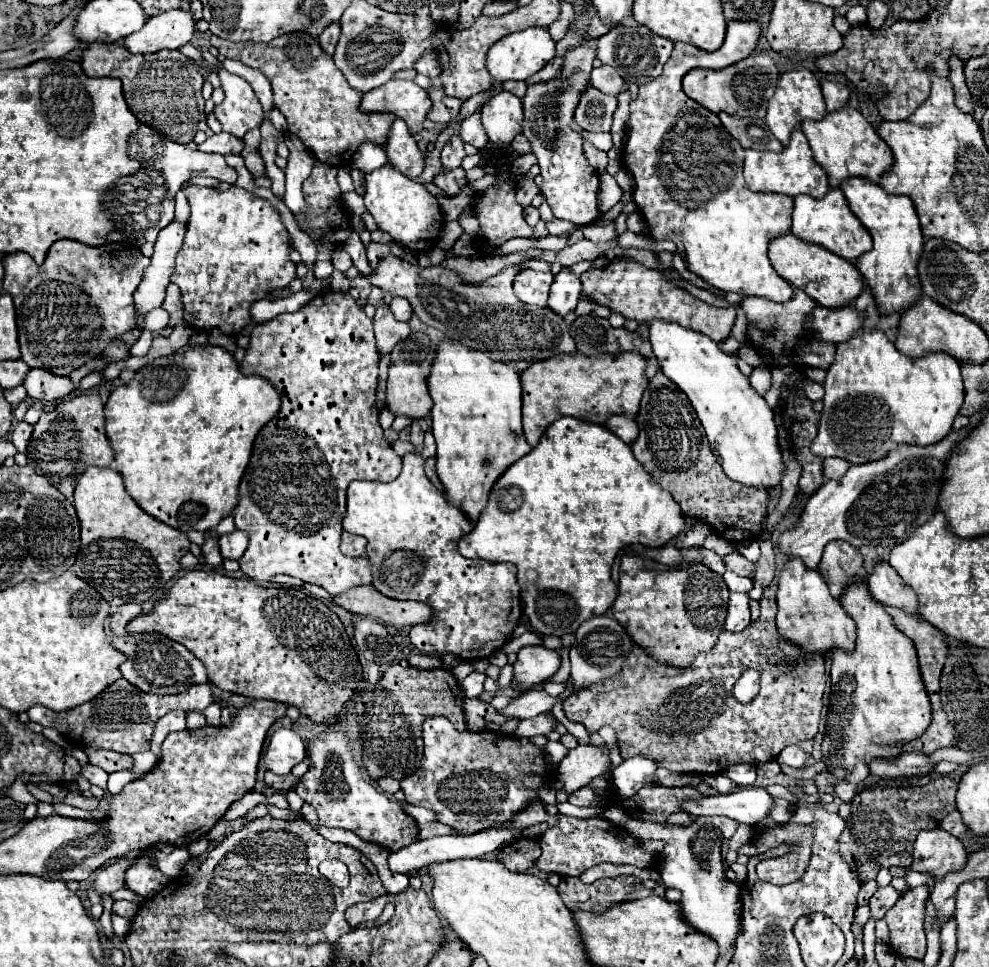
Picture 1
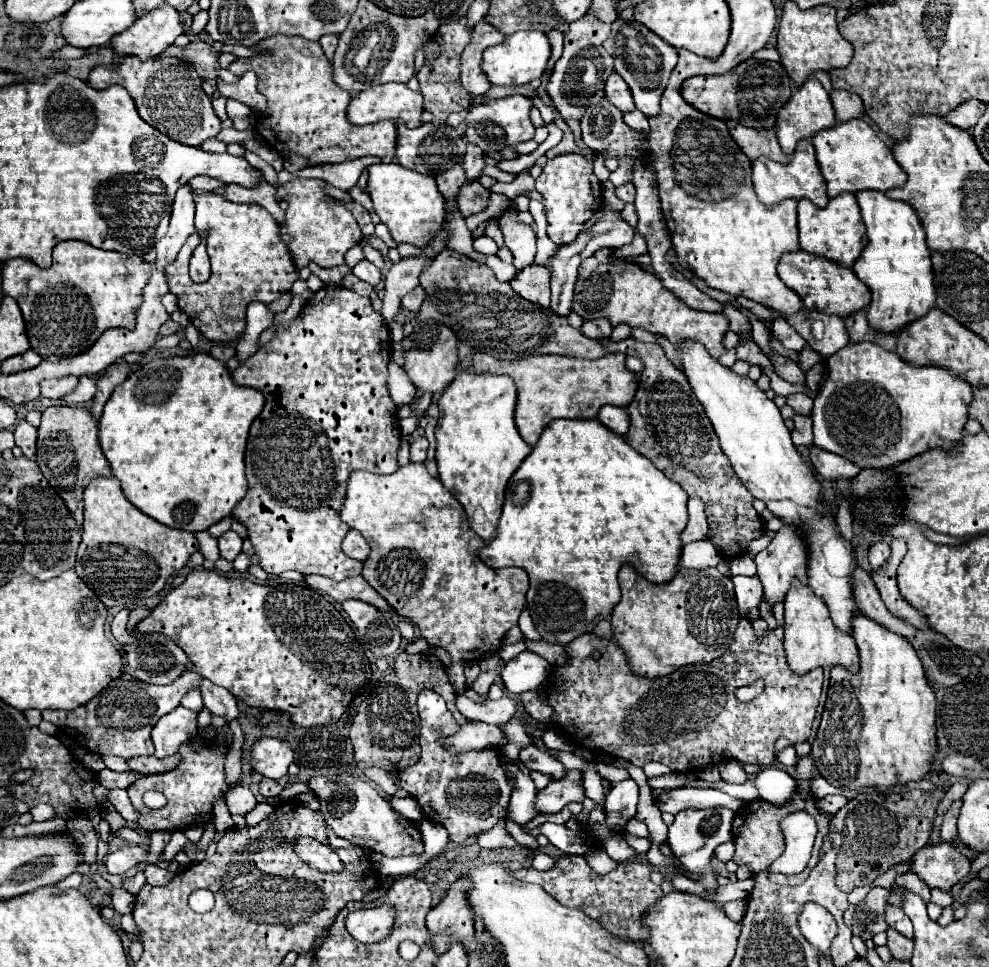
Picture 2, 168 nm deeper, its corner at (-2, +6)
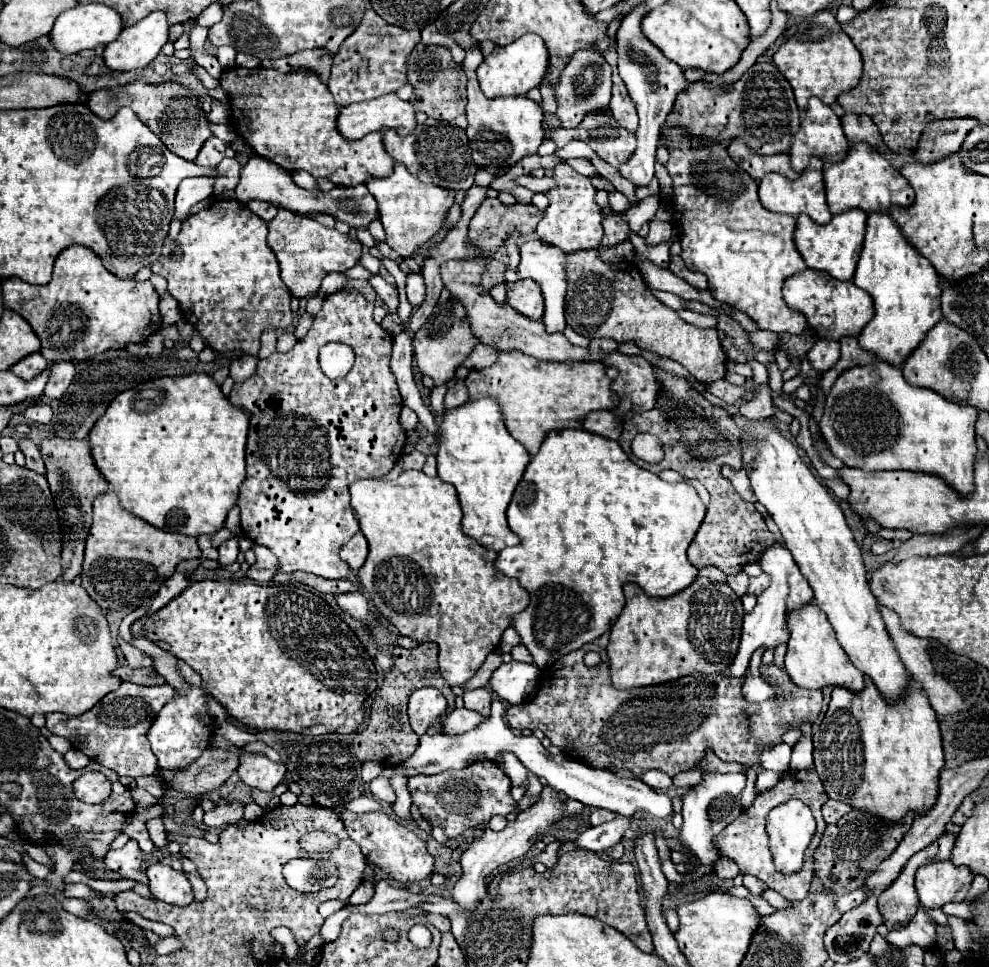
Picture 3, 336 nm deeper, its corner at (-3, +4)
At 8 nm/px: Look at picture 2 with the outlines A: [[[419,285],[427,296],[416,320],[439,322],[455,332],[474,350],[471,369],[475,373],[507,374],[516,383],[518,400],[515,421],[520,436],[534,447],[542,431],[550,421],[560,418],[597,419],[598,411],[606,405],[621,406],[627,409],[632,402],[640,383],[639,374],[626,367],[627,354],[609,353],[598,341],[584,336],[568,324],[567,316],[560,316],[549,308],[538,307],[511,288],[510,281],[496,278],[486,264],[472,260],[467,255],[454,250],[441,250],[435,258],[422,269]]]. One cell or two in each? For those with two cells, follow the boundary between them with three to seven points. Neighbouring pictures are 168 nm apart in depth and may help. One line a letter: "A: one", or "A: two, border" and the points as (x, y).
A: two, border (608, 352), (596, 358), (546, 353), (513, 360), (498, 359), (482, 351), (475, 353)

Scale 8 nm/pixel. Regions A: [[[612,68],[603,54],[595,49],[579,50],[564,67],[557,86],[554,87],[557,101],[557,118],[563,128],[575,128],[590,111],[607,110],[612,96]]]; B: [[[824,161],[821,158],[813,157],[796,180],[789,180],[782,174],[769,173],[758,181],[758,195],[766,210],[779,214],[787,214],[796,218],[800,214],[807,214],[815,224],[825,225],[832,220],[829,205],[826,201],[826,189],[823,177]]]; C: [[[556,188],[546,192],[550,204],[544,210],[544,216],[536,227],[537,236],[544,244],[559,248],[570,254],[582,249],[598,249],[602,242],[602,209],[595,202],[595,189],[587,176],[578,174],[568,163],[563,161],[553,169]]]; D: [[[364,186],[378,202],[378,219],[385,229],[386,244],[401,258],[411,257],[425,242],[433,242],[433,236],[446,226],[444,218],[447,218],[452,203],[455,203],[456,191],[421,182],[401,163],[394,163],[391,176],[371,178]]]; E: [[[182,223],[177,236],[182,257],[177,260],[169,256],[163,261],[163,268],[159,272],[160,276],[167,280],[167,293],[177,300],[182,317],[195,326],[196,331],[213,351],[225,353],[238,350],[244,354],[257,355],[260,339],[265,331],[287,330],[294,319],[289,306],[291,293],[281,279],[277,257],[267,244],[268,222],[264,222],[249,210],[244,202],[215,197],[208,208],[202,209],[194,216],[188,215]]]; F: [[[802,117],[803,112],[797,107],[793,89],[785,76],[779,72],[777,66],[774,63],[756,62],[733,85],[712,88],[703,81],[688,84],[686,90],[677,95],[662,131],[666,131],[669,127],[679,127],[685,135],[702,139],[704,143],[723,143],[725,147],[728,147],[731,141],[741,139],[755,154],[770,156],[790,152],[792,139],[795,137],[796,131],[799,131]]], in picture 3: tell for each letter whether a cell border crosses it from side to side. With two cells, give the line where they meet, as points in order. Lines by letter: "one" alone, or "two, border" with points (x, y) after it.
A: one
B: one
C: one
D: one
E: one
F: one

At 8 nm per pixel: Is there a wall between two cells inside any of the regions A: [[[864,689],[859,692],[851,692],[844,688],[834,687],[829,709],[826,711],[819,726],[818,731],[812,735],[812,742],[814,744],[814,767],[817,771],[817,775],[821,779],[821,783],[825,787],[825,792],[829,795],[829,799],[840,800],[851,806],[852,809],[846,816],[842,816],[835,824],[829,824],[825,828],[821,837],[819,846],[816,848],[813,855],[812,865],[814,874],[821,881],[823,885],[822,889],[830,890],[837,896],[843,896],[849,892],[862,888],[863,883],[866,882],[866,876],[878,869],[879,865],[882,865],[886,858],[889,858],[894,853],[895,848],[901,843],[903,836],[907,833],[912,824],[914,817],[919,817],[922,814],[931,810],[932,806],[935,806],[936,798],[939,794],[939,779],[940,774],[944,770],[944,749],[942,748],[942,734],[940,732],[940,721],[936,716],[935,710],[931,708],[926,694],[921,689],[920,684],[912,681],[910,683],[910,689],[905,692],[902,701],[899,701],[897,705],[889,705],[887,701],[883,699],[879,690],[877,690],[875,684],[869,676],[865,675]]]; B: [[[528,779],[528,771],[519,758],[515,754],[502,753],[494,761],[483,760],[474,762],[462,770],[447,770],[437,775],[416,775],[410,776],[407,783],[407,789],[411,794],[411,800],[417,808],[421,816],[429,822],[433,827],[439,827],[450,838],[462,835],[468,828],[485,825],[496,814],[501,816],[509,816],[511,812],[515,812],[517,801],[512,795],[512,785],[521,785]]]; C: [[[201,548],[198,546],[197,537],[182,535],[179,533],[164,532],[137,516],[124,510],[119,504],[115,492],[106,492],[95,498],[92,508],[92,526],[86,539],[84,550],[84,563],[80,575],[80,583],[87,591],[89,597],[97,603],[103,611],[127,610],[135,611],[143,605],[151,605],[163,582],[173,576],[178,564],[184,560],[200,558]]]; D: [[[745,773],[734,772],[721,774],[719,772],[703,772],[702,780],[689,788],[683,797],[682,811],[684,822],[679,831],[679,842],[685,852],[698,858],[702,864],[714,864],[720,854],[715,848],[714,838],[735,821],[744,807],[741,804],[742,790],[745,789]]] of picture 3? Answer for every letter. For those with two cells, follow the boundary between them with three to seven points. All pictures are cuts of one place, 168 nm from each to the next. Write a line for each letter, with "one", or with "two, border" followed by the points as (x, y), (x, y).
A: two, border (852, 809), (872, 813), (885, 822), (895, 822), (909, 812), (914, 816)
B: two, border (494, 760), (494, 763), (512, 784)
C: one
D: one

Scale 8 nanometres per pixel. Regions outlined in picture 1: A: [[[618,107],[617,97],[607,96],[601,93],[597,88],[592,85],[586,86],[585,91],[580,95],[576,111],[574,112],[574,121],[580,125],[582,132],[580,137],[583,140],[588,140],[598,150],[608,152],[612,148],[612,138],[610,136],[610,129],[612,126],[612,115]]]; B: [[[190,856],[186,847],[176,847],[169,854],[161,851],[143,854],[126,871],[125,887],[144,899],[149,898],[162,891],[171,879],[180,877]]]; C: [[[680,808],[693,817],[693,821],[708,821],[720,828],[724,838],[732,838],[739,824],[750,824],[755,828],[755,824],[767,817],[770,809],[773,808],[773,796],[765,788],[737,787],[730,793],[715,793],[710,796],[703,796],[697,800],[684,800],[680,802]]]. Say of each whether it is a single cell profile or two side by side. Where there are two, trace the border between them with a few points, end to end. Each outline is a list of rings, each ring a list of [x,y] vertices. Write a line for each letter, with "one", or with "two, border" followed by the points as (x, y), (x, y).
A: two, border (582, 130), (593, 132), (607, 131), (609, 133)
B: two, border (152, 853), (150, 862), (171, 878)
C: two, border (693, 817), (723, 815), (731, 817), (739, 823)

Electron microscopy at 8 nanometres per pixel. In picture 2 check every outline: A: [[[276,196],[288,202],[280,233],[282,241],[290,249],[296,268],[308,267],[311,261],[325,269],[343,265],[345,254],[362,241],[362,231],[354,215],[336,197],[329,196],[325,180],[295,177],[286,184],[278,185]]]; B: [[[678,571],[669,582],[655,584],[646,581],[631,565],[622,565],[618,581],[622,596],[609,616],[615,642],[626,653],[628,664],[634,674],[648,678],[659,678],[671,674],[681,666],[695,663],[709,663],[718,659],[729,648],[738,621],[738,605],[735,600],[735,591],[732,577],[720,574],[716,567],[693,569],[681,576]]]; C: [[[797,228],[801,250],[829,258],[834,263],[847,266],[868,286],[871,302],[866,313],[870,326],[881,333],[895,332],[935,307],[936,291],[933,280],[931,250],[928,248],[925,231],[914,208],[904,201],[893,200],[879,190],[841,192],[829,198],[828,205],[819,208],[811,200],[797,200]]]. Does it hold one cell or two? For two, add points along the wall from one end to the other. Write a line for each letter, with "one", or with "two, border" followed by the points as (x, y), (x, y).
A: one
B: one
C: two, border (855, 193), (855, 200), (860, 210), (861, 220), (865, 226), (868, 241), (851, 267)

